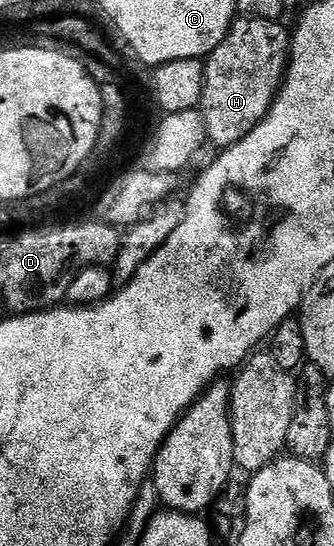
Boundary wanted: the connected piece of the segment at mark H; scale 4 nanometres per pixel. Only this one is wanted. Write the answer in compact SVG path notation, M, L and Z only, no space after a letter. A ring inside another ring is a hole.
M235 18L234 26L220 41L220 45L208 56L206 99L210 103L208 111L208 131L219 143L219 148L231 147L238 143L260 121L266 119L280 91L284 79L282 59L278 54L282 47L274 43L274 27L266 19Z

